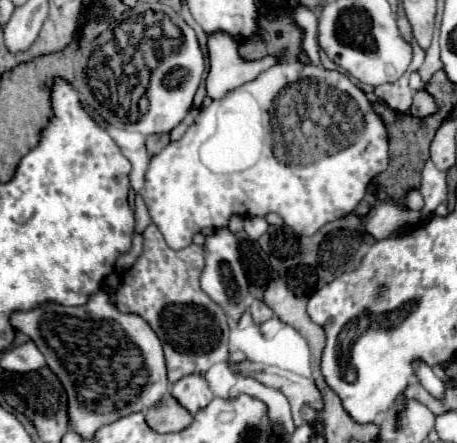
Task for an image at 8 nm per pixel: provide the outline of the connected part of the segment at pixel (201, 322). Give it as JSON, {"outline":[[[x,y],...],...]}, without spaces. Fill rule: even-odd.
{"outline":[[[150,224],[142,236],[144,250],[134,266],[122,276],[110,302],[120,312],[142,316],[158,334],[164,346],[168,380],[172,384],[194,372],[206,374],[210,366],[228,360],[228,320],[222,308],[218,308],[198,284],[204,264],[204,248],[190,244],[188,248],[172,250],[166,246],[154,224]]]}

